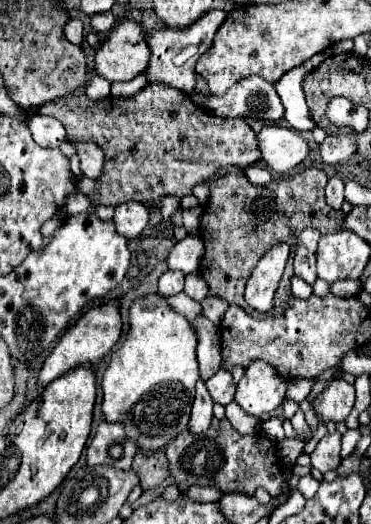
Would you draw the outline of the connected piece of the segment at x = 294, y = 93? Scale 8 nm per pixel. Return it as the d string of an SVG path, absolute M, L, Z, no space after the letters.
M331 50L307 60L307 64L301 64L299 68L293 68L291 72L283 74L281 80L275 84L277 94L285 106L285 120L291 124L291 128L295 132L307 132L315 128L315 122L309 116L307 104L305 104L305 92L303 92L303 82L305 76L319 64L323 62L327 56L331 54Z

